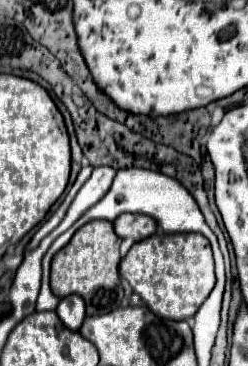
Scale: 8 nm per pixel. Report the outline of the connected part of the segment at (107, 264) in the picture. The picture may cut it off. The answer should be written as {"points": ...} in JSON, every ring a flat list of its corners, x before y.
{"points":[[89,221,87,225,83,225,73,237,71,241,53,257,53,263,51,263,51,287,53,287,53,293,57,297,65,297,65,295,81,295,85,299,85,305,87,305,87,315,99,315,99,313,109,313,117,307,123,305,123,285,121,285,121,277,119,277,119,245,121,245,121,239,115,235,113,231,113,223,111,221]]}

